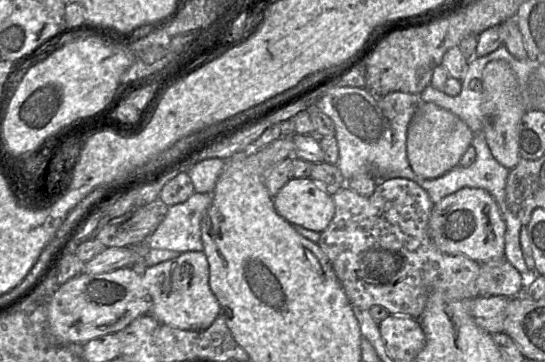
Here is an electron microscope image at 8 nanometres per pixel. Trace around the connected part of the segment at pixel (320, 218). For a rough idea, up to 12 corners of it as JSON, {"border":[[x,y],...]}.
{"border":[[291,178],[273,197],[290,224],[322,233],[333,198],[313,179]]}

